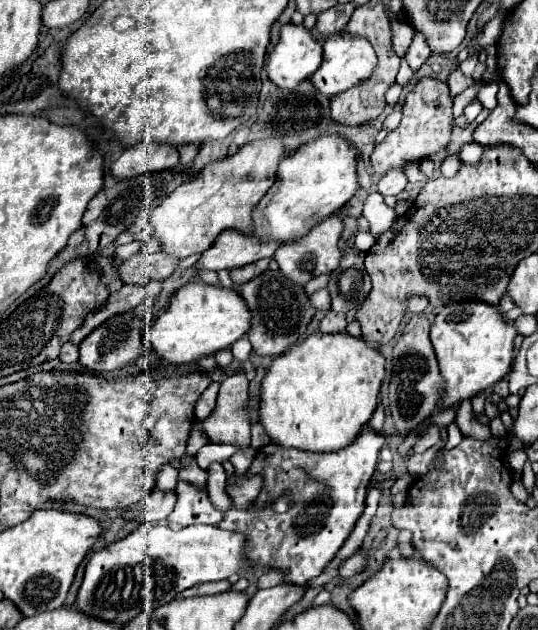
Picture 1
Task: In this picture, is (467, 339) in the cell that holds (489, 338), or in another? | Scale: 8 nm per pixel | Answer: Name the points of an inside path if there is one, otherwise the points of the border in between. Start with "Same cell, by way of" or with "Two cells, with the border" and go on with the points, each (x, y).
Same cell, by way of (479, 344)

